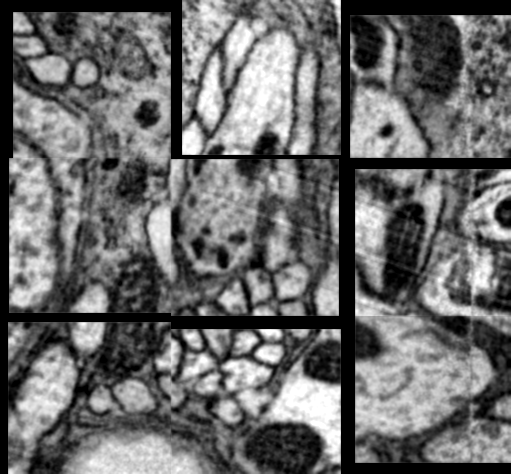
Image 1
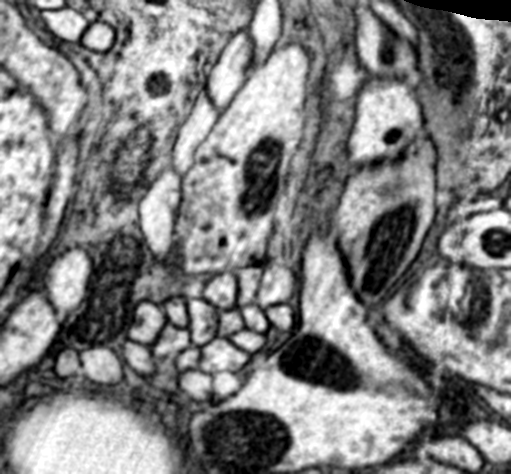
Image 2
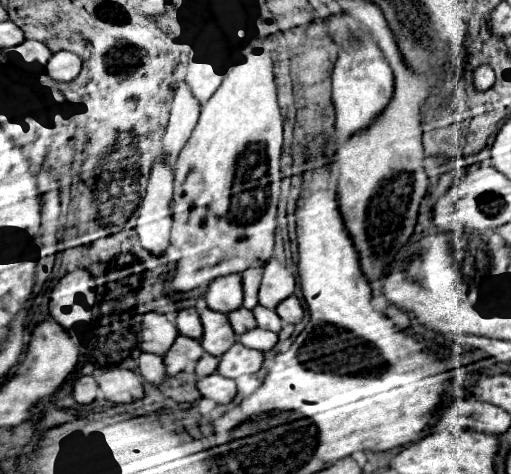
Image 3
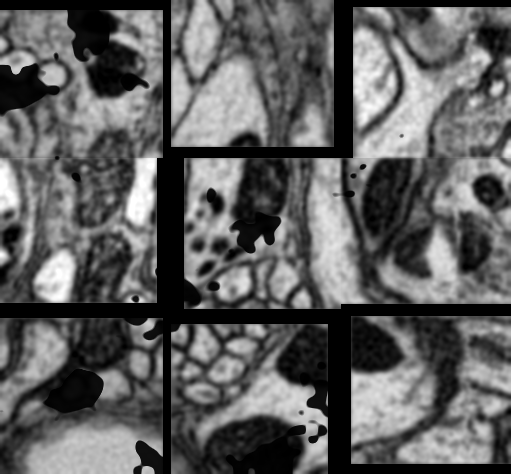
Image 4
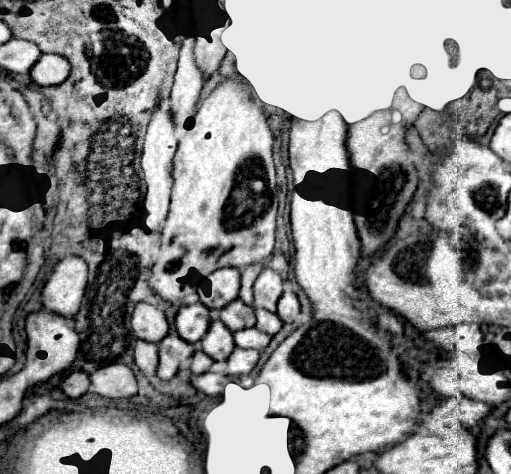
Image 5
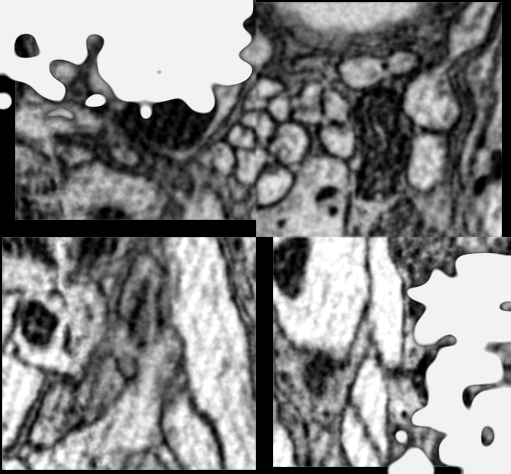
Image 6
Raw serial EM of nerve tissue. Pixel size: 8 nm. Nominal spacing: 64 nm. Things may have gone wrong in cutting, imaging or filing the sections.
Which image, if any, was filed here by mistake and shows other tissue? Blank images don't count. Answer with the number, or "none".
none

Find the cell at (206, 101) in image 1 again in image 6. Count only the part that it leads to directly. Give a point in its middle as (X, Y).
(361, 457)

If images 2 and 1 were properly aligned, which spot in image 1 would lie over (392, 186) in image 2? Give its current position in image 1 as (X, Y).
(396, 176)

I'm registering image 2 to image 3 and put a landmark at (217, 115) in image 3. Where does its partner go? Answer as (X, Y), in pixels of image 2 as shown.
(237, 110)

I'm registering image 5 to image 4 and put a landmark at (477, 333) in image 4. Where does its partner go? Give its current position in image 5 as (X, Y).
(468, 344)

